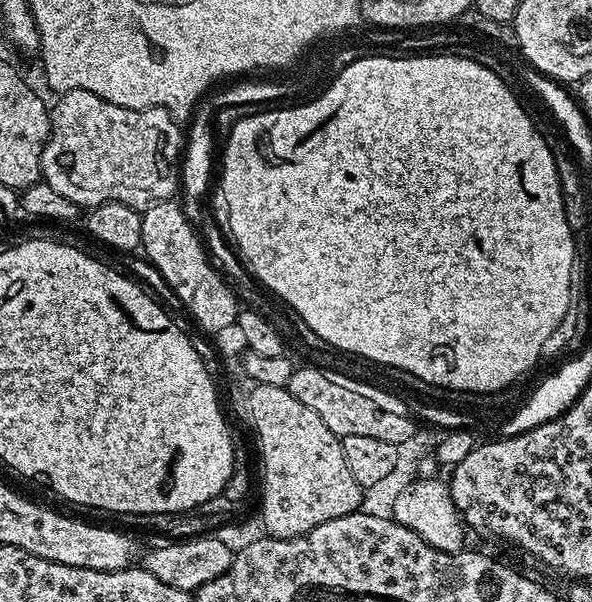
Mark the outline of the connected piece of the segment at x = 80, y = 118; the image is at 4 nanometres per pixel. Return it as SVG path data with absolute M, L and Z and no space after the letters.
M84 89L63 91L50 111L50 136L42 147L42 179L56 193L68 197L79 208L89 209L109 199L129 207L145 209L154 203L173 200L180 191L179 168L183 159L184 131L179 120L164 107L142 111L117 107Z

